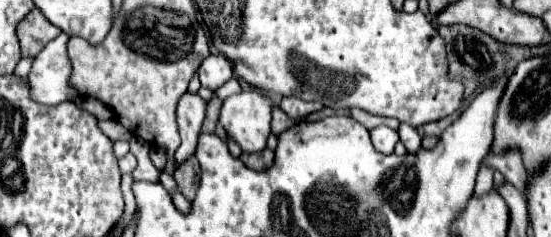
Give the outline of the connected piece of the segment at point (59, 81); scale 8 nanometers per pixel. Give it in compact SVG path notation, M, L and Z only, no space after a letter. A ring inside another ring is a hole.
M59 34L51 40L39 56L35 56L33 68L29 72L31 92L37 102L43 104L59 104L77 96L77 92L69 86L69 58L67 58L67 34Z

